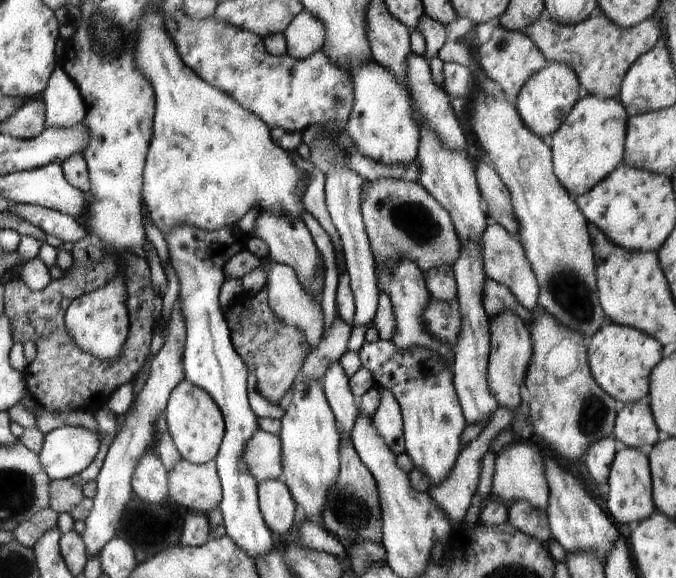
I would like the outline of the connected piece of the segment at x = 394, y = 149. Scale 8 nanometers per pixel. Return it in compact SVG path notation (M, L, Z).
M376 61L364 62L351 76L354 104L345 124L346 134L360 150L360 156L368 156L384 166L410 166L416 162L420 144L420 126L414 120L414 108L410 92Z

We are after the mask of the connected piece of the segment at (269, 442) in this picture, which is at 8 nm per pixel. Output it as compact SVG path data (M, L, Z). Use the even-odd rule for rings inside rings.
M259 428L248 440L242 460L257 482L282 479L282 444L280 436Z

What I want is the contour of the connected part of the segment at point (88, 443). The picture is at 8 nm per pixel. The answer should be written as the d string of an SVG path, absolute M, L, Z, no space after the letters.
M59 426L44 435L40 464L51 479L67 479L92 464L100 450L100 437L84 426Z

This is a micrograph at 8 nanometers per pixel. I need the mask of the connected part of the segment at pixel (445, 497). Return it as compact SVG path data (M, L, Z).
M504 406L498 407L492 416L492 420L488 426L483 427L478 434L478 438L470 442L467 447L461 449L458 458L450 470L450 474L436 486L431 486L426 492L432 500L436 503L436 506L444 512L444 516L448 518L450 526L461 525L472 516L471 504L472 498L476 494L477 486L480 479L481 461L485 453L489 450L490 442L494 440L495 436L501 432L507 426L511 426L512 420L514 420L514 412L504 408Z

